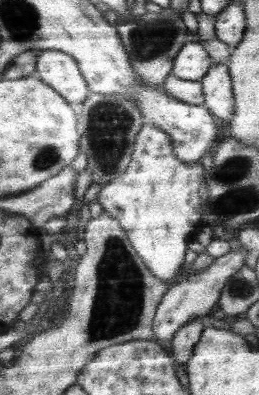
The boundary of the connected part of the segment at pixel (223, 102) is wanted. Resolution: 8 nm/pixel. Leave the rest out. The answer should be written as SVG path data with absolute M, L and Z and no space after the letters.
M229 63L214 66L203 79L206 107L220 120L232 122L237 116L237 96Z

